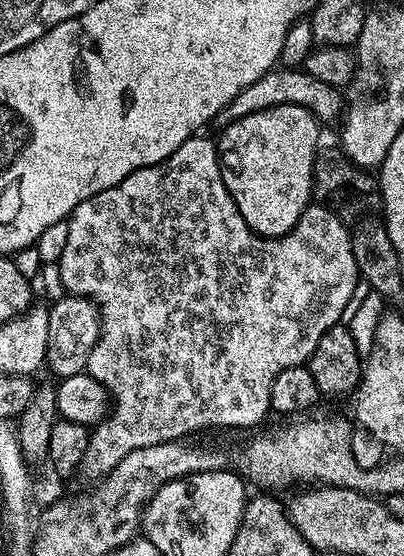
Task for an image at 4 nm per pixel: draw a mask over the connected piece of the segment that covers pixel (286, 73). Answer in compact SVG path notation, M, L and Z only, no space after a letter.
M276 66L271 71L261 74L261 78L257 78L257 82L245 86L245 90L241 90L241 94L237 94L237 98L230 100L215 115L214 123L219 124L219 126L226 126L254 112L269 110L273 106L281 106L282 104L301 106L305 110L312 112L321 122L327 122L327 120L338 121L343 115L345 96L340 89L318 81L317 78L304 70Z

